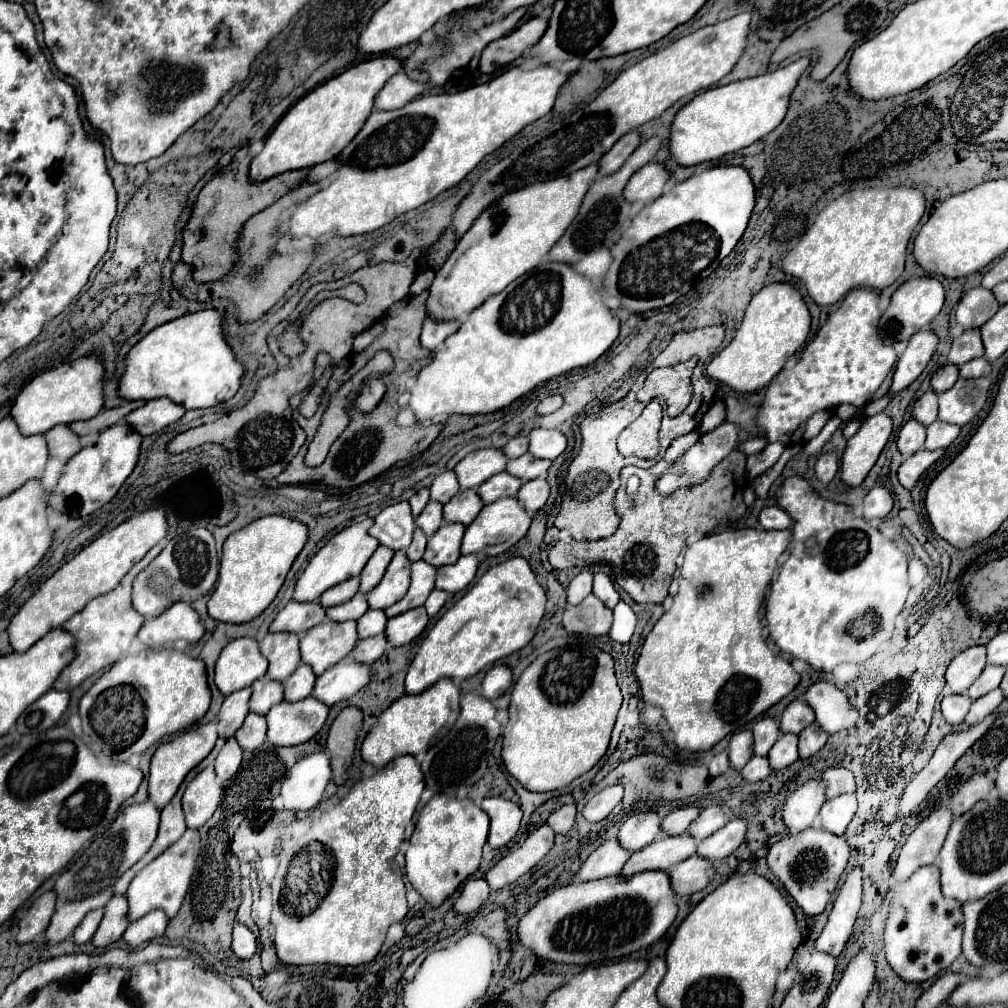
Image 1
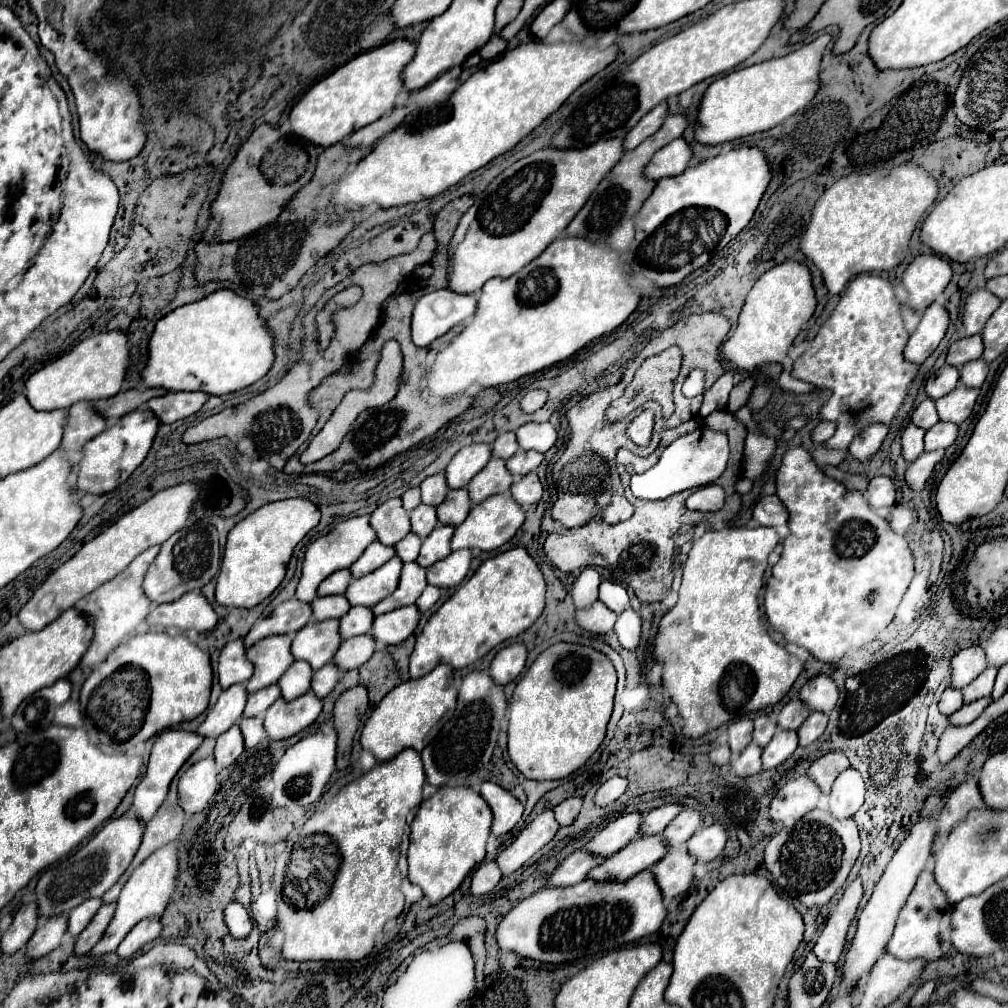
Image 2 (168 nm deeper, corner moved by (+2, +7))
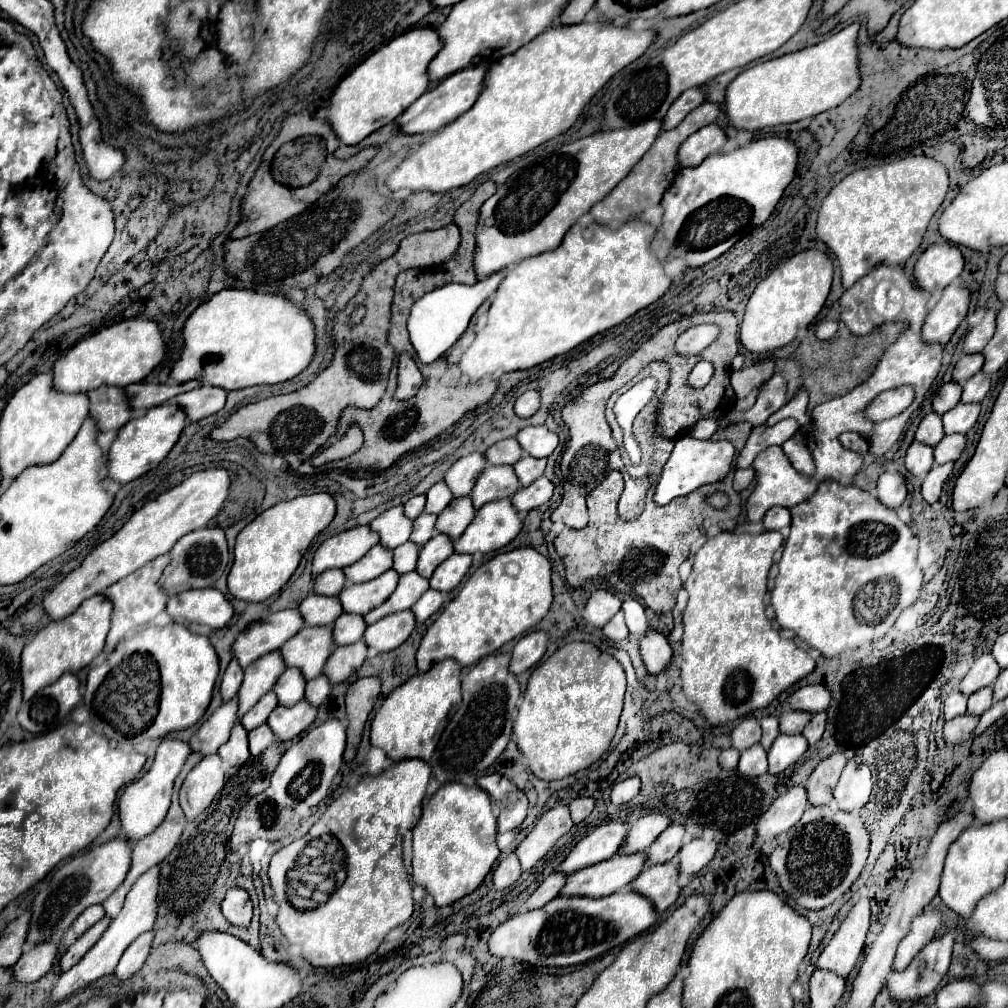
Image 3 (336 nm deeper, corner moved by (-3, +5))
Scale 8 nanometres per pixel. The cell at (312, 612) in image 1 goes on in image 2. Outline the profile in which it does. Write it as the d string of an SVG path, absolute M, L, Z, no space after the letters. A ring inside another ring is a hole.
M296 598L286 600L268 618L262 618L252 626L252 630L244 638L246 648L252 646L254 642L258 642L260 638L266 638L272 634L294 634L302 626L306 626L310 622L310 618L312 618L310 604L300 602Z

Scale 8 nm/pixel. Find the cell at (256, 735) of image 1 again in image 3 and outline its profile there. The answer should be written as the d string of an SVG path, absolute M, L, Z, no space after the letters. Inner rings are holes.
M263 724L263 726L259 726L259 728L255 728L255 730L249 732L249 750L251 750L253 756L257 756L257 754L265 752L275 740L277 738L271 732L271 728L267 724Z

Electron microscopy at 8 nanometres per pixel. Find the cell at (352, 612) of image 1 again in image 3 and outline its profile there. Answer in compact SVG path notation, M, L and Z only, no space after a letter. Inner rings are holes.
M309 594L299 604L299 612L303 614L305 624L309 624L309 626L327 626L327 624L335 622L335 618L343 612L343 608L339 606L339 600L335 600L335 598Z

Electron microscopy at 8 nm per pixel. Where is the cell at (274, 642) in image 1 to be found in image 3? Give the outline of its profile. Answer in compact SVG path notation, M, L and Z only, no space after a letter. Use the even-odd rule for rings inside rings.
M279 652L265 654L257 662L253 662L249 668L245 668L245 680L237 694L237 700L239 700L237 716L239 718L245 712L249 712L251 706L255 706L263 694L267 694L273 688L273 684L277 682L283 670L285 670L285 664Z

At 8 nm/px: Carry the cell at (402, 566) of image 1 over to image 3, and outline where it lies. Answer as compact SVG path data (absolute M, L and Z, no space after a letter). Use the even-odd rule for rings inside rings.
M387 570L375 580L363 582L363 584L351 584L339 592L339 602L343 606L343 612L353 612L365 616L371 608L367 606L381 606L391 592L397 588L399 576L395 576L395 570Z

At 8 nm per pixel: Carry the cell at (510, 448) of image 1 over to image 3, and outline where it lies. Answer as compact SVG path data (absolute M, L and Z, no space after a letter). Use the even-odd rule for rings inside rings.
M515 438L499 440L485 452L485 458L489 464L515 464L521 456L523 456L523 450Z

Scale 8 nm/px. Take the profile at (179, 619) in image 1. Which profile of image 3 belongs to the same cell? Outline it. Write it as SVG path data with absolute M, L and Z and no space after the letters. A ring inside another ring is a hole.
M217 588L187 590L175 594L167 602L167 612L173 620L183 620L187 624L207 624L213 630L223 628L235 614L231 602Z

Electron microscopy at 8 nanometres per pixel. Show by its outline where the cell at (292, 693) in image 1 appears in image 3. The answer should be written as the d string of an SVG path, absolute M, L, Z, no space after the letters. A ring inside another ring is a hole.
M287 668L281 678L277 678L273 692L277 694L277 700L281 706L293 706L299 700L303 700L305 694L305 680L303 674L297 668Z

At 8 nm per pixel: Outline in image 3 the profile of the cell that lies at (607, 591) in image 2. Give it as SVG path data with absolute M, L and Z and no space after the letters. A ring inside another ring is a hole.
M637 600L623 602L623 608L621 610L625 612L625 622L627 622L629 632L635 638L641 638L643 634L647 634L649 622L647 622L647 616L645 616L645 608Z

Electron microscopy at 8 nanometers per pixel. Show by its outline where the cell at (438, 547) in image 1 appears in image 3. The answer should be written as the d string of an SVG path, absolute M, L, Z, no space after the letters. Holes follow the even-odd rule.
M435 534L419 552L419 560L417 560L417 572L423 578L431 578L431 574L435 572L435 568L453 554L453 542L451 538L447 538L445 534Z

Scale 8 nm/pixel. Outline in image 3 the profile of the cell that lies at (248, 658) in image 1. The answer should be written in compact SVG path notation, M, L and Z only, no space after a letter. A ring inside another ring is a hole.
M231 660L231 664L227 666L227 670L223 674L221 688L219 688L223 702L227 702L227 700L231 700L231 698L237 696L241 682L243 682L243 668L239 666L237 660Z

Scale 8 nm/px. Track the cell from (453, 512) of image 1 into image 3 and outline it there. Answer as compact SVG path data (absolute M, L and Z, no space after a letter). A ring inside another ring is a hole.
M469 496L453 498L451 504L447 506L447 510L443 510L443 514L439 514L435 528L437 528L437 532L447 534L449 538L457 540L465 532L465 528L471 524L473 516L475 516L475 508L473 508Z

